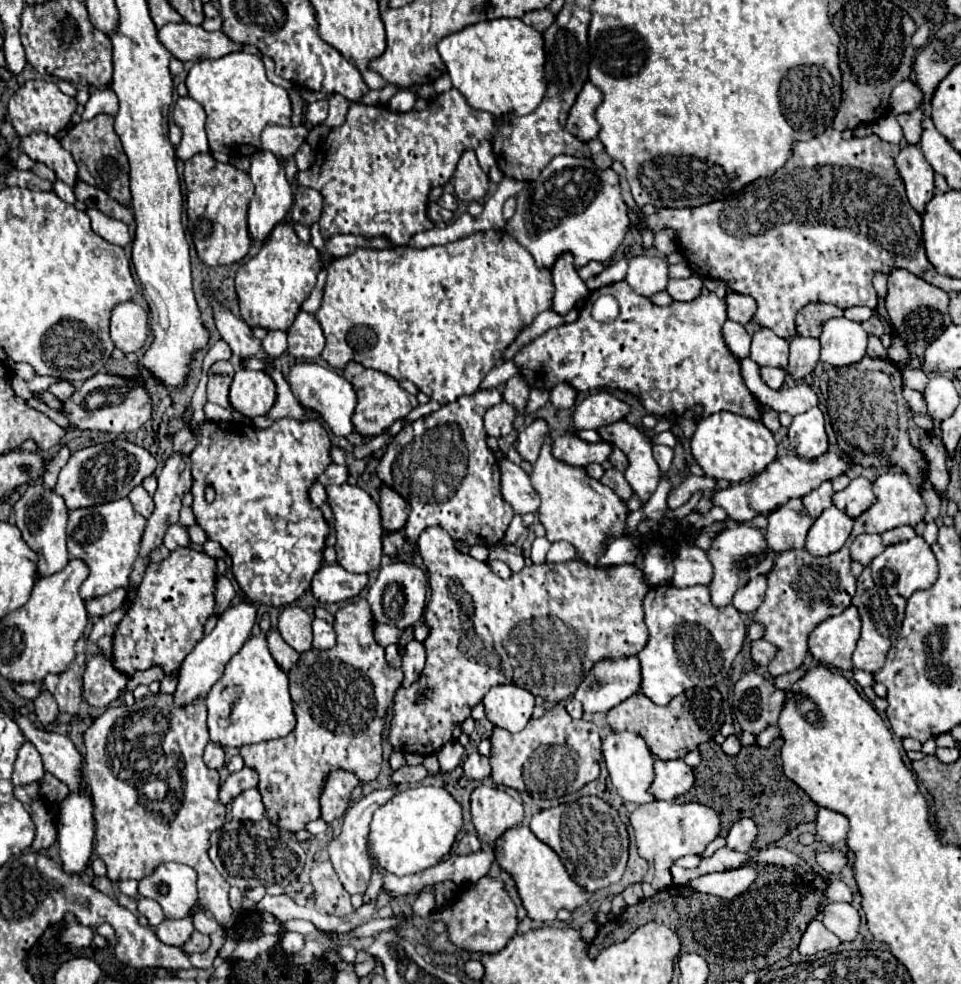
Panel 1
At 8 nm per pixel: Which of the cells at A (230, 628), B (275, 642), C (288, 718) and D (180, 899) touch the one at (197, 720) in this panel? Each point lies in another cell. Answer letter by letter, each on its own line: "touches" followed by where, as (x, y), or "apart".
A: touches (186, 703)
B: apart
C: touches (206, 719)
D: touches (179, 863)

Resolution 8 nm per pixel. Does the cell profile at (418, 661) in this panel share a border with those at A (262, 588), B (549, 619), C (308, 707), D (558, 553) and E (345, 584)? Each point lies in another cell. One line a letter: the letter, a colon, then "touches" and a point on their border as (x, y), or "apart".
A: apart
B: touches (421, 670)
C: touches (403, 676)
D: apart
E: apart

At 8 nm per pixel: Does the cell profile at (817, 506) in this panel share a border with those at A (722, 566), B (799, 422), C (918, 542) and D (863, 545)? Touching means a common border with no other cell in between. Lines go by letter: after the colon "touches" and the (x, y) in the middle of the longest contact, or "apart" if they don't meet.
A: apart
B: apart
C: apart
D: apart

